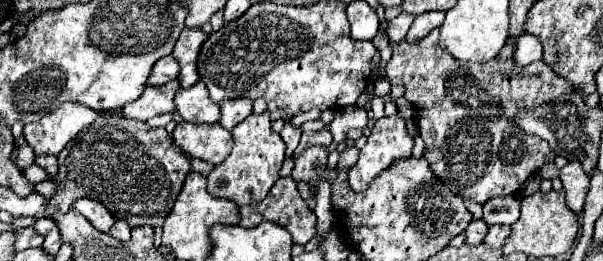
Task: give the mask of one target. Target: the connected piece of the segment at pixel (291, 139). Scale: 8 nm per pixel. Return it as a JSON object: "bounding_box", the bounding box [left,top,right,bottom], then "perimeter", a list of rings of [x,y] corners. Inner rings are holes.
{"bounding_box":[281,123,301,157],"perimeter":[[[285,123],[283,131],[281,131],[281,139],[285,141],[287,145],[287,157],[295,151],[297,143],[299,143],[299,137],[301,137],[301,129],[299,127],[293,127],[291,123]]]}

